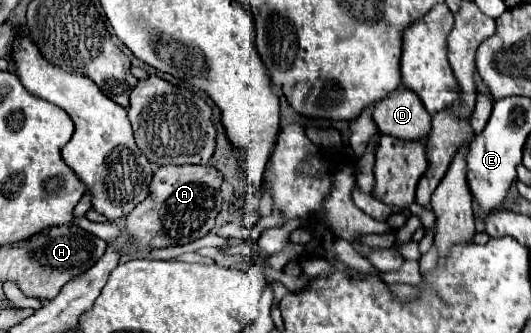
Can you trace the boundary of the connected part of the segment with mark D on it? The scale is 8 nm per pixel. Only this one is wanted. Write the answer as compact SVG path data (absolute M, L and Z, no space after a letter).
M395 90L381 100L373 112L381 134L399 140L427 140L431 134L431 114L411 90Z

